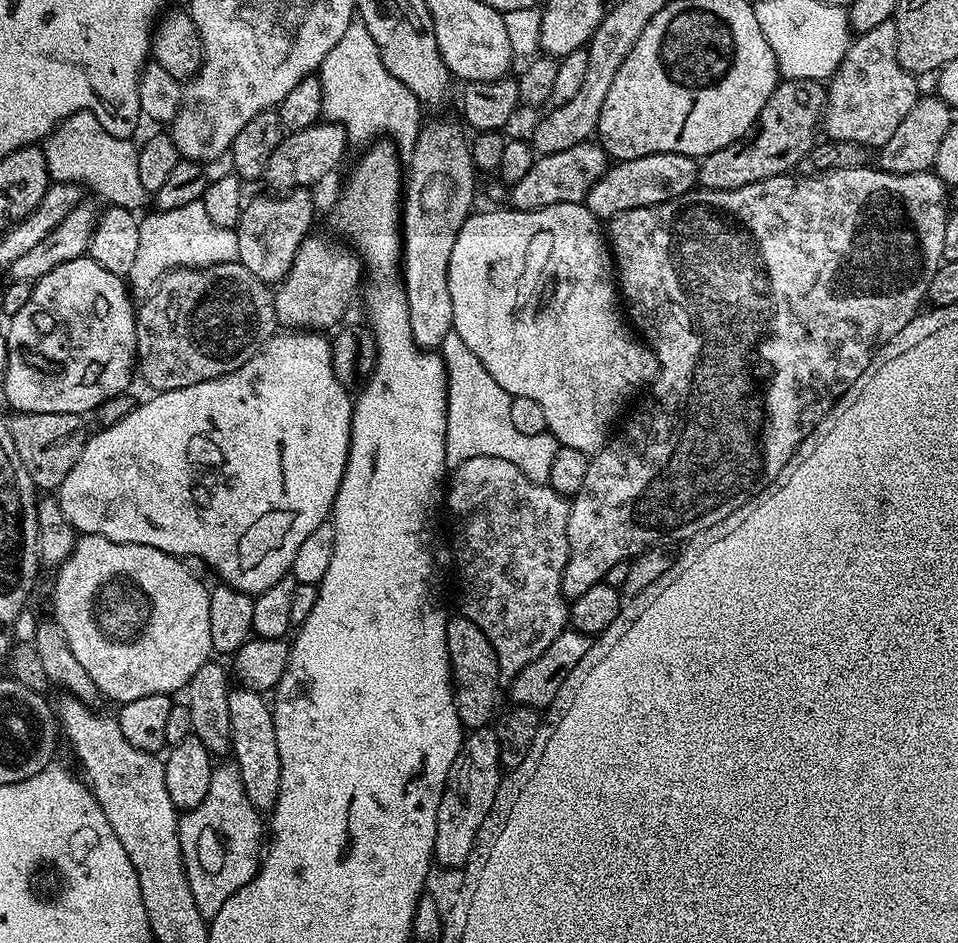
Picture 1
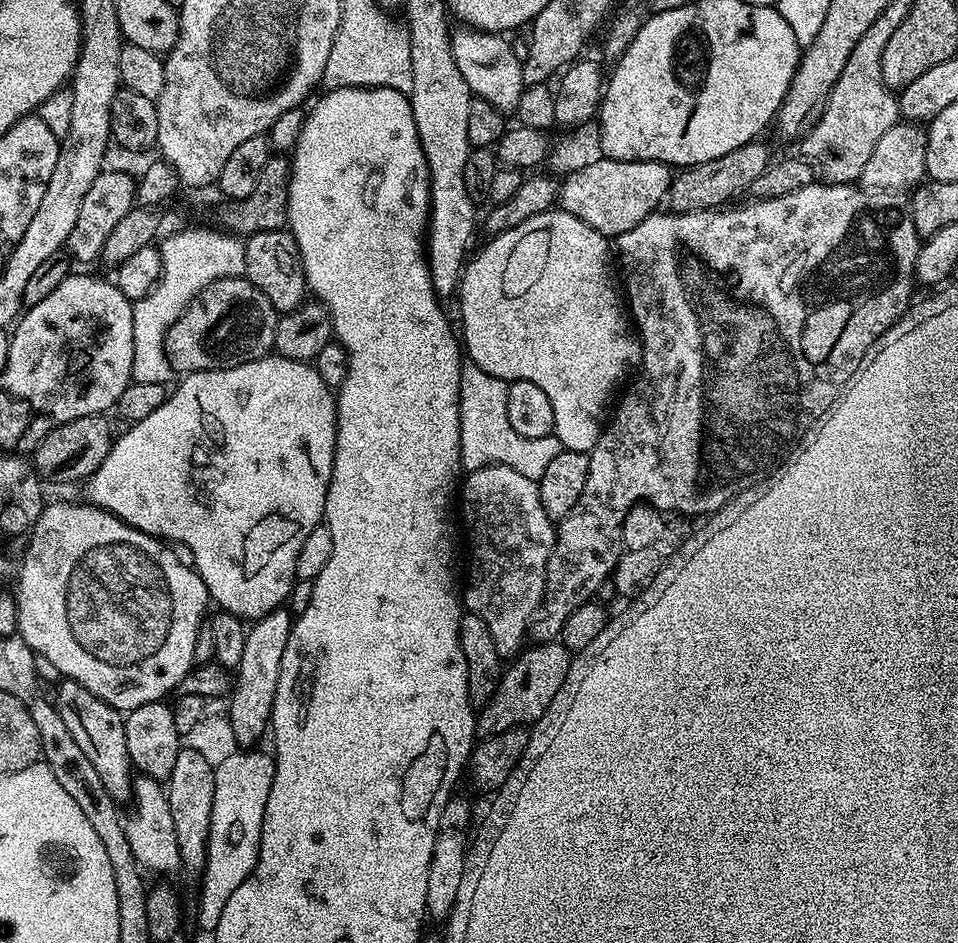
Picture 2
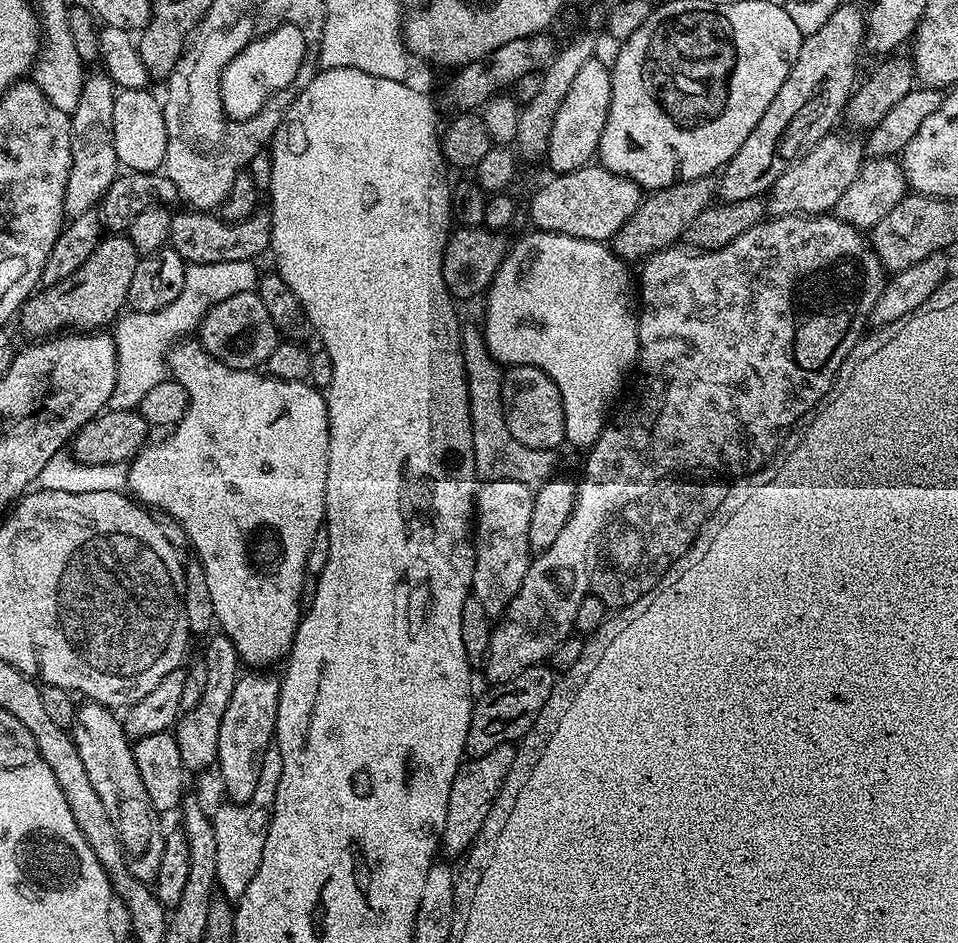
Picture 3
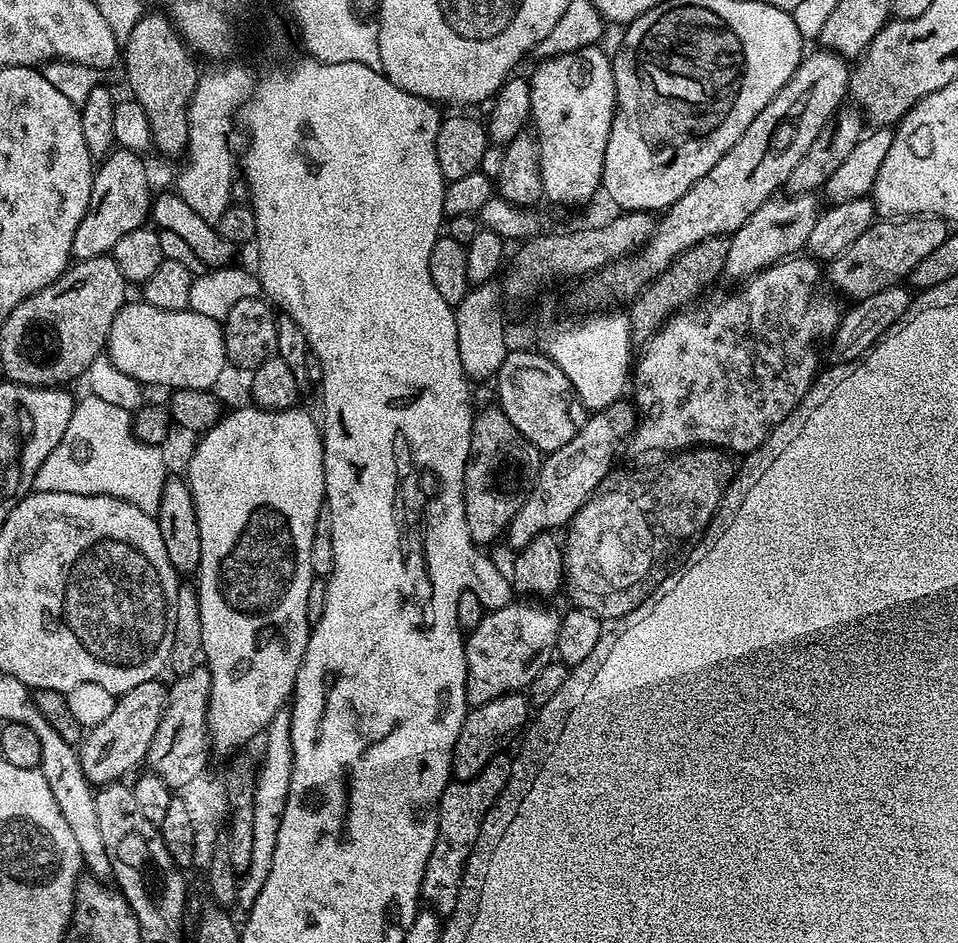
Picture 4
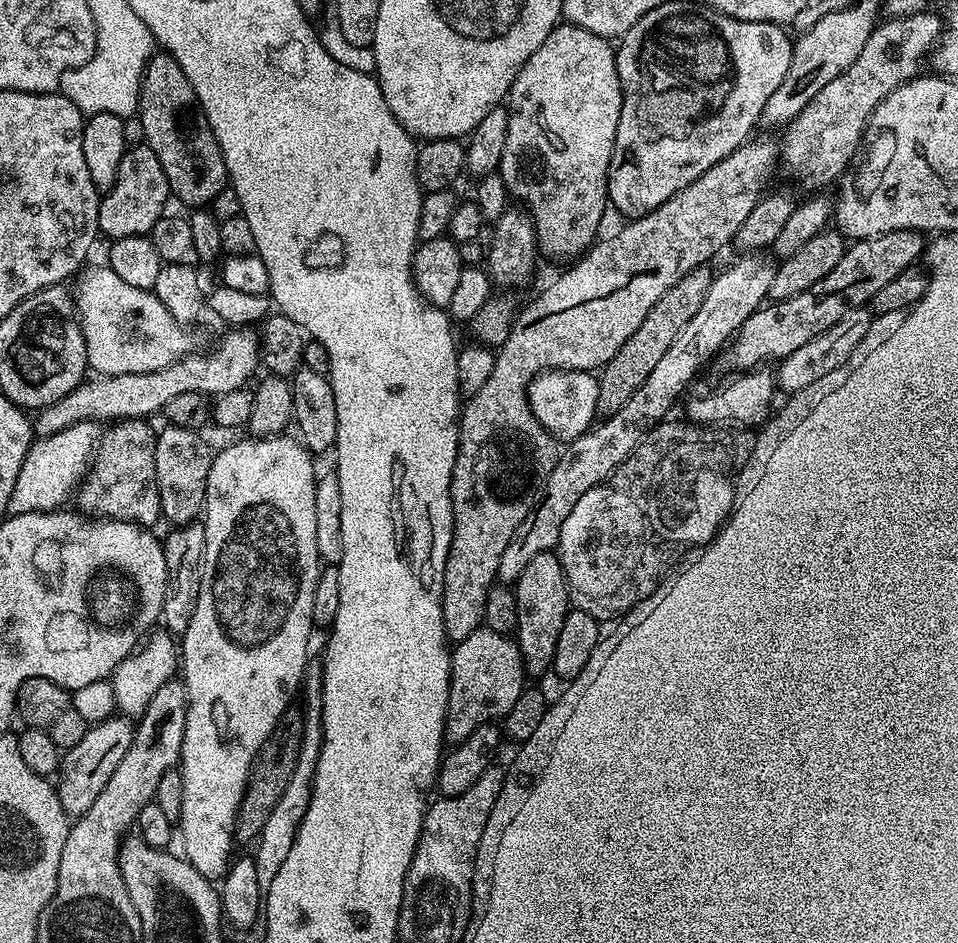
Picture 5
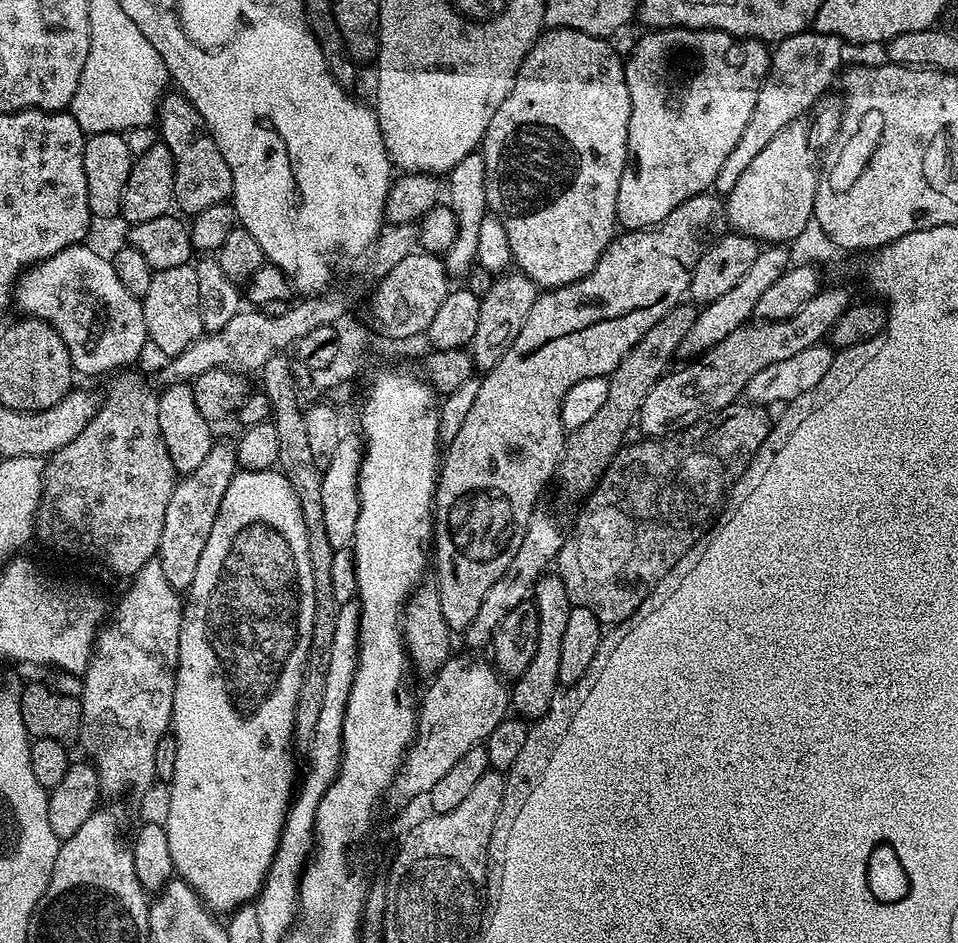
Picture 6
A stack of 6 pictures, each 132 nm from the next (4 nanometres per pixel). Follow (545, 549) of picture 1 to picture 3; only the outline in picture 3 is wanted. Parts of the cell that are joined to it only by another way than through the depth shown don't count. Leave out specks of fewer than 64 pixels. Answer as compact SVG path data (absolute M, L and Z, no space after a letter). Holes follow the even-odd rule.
M488 478L476 489L474 497L474 547L476 561L472 575L471 595L482 602L486 614L493 618L504 615L506 606L518 594L522 578L534 559L530 546L530 510L533 489L522 482Z

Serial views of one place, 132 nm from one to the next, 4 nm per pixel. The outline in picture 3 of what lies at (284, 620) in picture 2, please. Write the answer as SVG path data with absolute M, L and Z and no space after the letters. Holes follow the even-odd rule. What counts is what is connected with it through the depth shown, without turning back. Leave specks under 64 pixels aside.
M248 670L241 675L234 686L234 694L230 694L230 702L226 705L226 714L222 714L222 726L218 726L218 773L224 783L227 799L233 804L246 804L252 799L254 790L258 790L260 775L264 769L264 759L276 735L276 715L278 714L278 698L280 697L281 677L272 670Z

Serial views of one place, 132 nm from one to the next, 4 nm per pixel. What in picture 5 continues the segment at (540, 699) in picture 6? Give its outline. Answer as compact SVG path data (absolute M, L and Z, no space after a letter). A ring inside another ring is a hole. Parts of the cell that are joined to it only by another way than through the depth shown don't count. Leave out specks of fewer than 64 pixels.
M555 551L537 554L522 570L514 585L516 598L516 627L514 639L520 645L524 671L529 677L540 676L552 667L558 634L570 609L568 583Z

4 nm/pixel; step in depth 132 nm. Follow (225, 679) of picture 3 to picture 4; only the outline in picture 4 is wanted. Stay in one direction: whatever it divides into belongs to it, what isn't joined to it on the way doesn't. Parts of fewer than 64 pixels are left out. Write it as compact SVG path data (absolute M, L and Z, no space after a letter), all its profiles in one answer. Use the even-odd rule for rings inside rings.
M201 666L190 670L190 674L176 676L173 681L168 689L164 717L158 724L154 742L150 742L146 764L154 775L162 777L170 786L181 786L209 771L208 699L212 672L207 666Z

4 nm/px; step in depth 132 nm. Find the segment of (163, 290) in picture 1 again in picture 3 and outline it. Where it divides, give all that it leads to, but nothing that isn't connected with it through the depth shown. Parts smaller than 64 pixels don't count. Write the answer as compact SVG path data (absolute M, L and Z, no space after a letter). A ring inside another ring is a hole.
M255 291L234 294L234 298L215 304L200 321L198 339L211 356L226 366L250 372L267 365L270 354L277 346L278 333L266 306L262 306L259 291Z

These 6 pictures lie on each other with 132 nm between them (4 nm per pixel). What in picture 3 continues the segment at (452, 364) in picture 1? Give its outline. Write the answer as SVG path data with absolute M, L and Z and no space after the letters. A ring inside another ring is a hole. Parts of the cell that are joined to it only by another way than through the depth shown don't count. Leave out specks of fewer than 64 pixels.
M465 323L461 327L460 345L464 348L464 373L468 383L470 426L474 438L474 462L477 477L513 480L522 482L527 488L533 490L539 488L541 484L557 475L557 453L551 448L534 450L522 446L522 442L518 442L514 434L510 434L502 402L505 369L490 354L479 323Z

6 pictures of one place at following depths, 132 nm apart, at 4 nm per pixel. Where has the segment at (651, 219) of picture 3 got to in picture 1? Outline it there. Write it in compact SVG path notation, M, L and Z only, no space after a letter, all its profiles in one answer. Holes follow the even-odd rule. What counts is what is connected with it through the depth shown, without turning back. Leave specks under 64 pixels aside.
M781 79L766 106L762 106L752 129L741 140L730 142L730 146L722 146L722 150L714 150L699 161L696 170L699 187L738 190L771 176L791 173L817 143L825 103L826 88L821 81Z

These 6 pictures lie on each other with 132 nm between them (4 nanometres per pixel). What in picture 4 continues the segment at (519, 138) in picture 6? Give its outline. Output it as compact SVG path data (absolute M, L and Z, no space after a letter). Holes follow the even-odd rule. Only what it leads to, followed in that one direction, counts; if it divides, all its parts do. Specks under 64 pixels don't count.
M593 46L579 48L570 54L554 56L550 60L539 61L535 66L536 73L530 76L530 117L531 127L534 129L536 140L540 143L540 173L542 174L542 186L544 187L544 200L552 204L584 204L595 192L601 191L602 166L606 158L606 142L610 142L610 126L616 113L616 87L614 86L614 74L612 73L612 60L603 52L603 47Z

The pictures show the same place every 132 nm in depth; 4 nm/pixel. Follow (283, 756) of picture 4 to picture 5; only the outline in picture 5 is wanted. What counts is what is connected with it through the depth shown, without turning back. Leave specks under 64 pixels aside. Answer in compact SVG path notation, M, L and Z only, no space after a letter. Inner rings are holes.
M312 714L304 721L304 736L301 738L301 754L298 755L298 762L294 767L293 777L290 784L282 793L282 798L270 813L265 828L261 830L258 839L255 841L254 859L258 870L258 882L265 890L274 882L274 874L282 870L282 862L286 862L286 854L290 854L290 846L294 846L294 838L302 818L306 814L306 806L310 802L312 793L312 779L316 773L316 759L320 753L320 717Z

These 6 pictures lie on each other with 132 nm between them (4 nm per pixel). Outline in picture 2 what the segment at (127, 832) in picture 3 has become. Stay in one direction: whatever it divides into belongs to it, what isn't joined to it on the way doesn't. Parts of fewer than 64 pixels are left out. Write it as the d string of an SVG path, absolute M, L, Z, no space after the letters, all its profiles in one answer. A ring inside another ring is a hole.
M67 678L59 682L60 689L54 695L54 703L58 714L62 714L62 722L66 722L66 730L74 734L74 742L78 742L82 754L86 754L86 758L98 772L106 794L112 796L116 802L127 801L132 794L134 769L130 754L126 750L124 716L116 708L102 702L102 698L90 694L86 686Z

